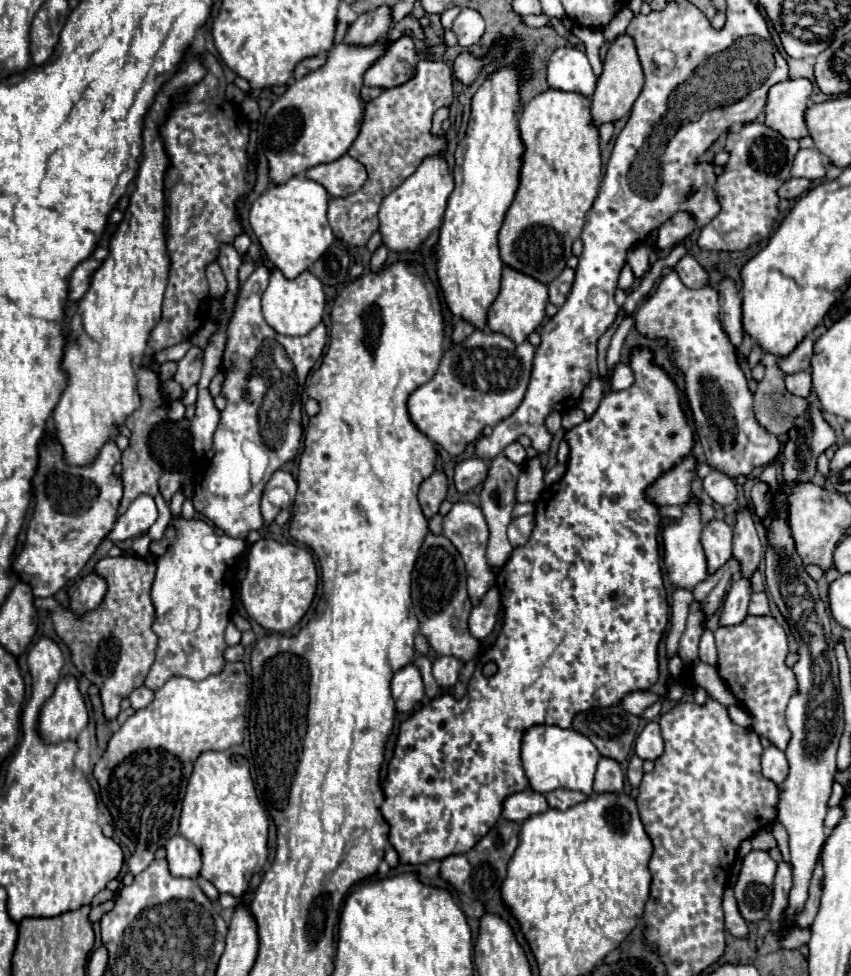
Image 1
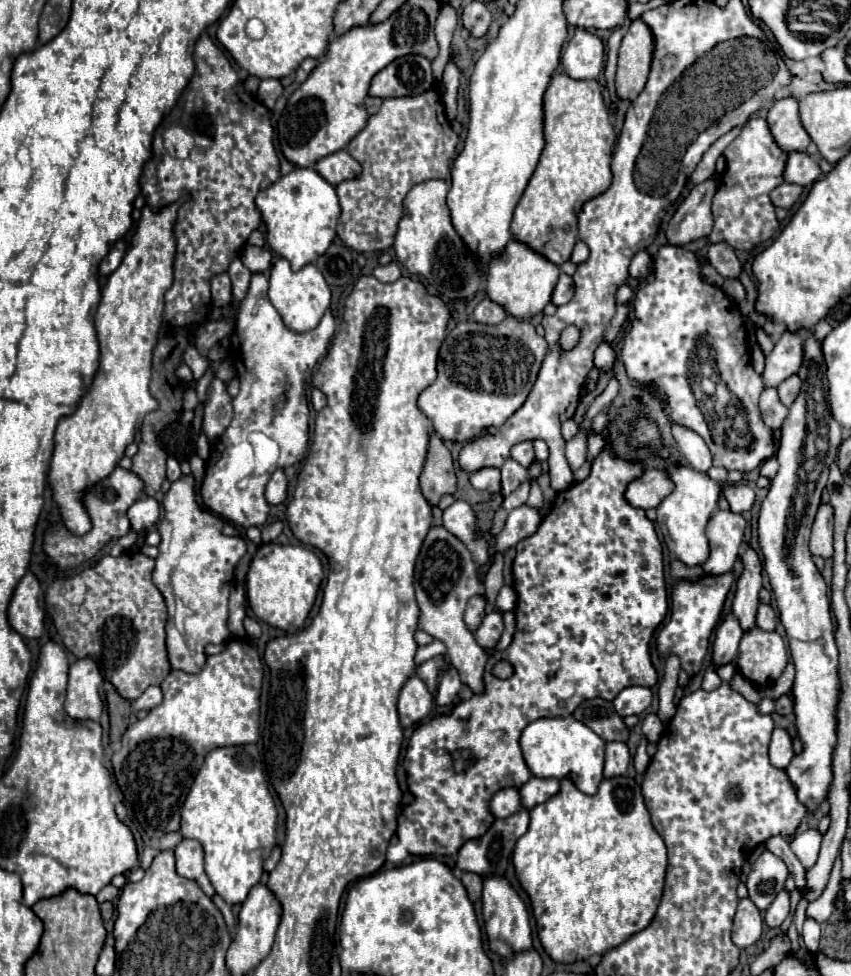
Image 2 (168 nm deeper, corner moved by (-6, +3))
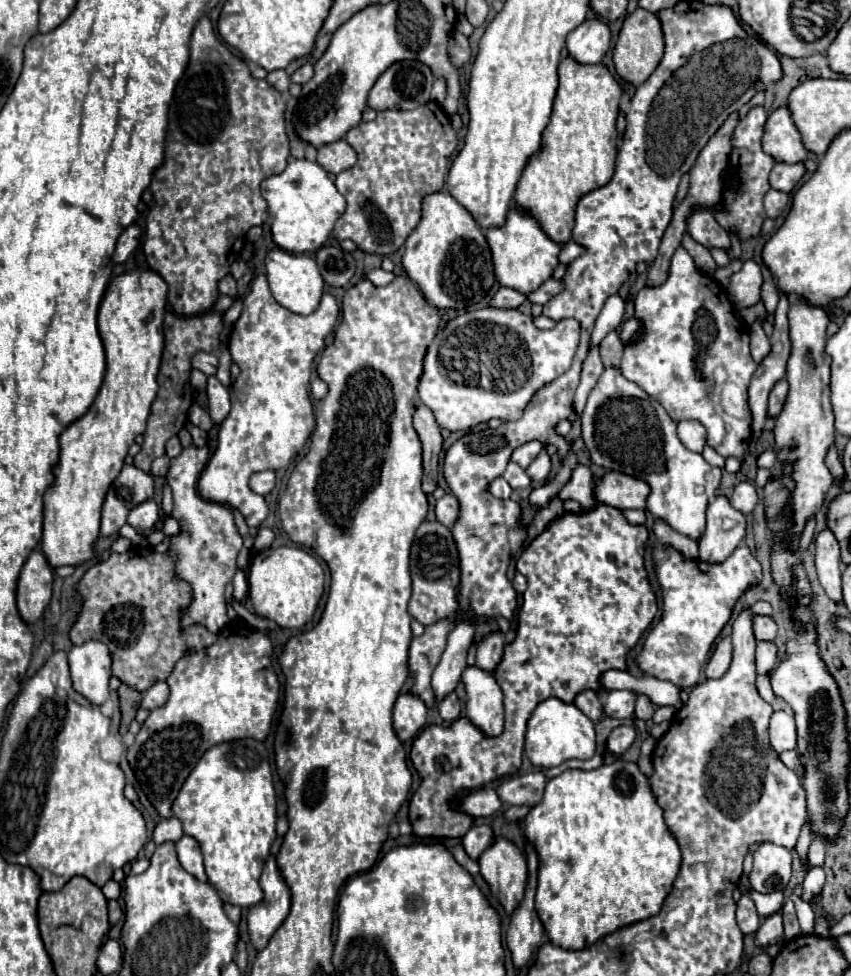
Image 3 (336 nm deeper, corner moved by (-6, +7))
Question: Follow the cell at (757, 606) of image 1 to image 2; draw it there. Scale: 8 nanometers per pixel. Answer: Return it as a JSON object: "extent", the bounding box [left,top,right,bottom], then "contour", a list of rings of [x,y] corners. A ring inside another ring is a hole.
{"extent":[756,605,777,631],"contour":[[[760,605],[756,615],[756,625],[764,631],[774,631],[777,625],[777,612],[770,605]]]}

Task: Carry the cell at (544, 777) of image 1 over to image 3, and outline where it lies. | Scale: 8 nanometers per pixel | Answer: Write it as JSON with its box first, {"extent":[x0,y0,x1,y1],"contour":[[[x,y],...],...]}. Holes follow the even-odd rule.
{"extent":[524,697,596,769],"contour":[[[550,697],[534,709],[528,721],[526,745],[524,745],[524,753],[532,761],[534,767],[552,769],[552,767],[562,765],[568,759],[584,761],[584,759],[590,759],[594,751],[596,751],[594,723],[576,705],[568,705],[556,697]]]}

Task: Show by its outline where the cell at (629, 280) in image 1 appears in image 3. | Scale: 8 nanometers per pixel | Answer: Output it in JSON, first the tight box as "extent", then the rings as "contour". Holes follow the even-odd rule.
{"extent":[592,295,624,345],"contour":[[[620,295],[608,297],[592,331],[592,345],[598,345],[610,331],[616,331],[618,325],[622,323],[622,317],[624,317],[624,301],[620,299]]]}

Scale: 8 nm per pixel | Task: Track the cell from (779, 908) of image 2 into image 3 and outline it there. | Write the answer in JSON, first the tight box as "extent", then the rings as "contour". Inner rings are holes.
{"extent":[756,913,782,947],"contour":[[[772,913],[762,921],[762,925],[756,933],[756,945],[768,947],[774,941],[778,941],[780,937],[782,937],[782,913]]]}

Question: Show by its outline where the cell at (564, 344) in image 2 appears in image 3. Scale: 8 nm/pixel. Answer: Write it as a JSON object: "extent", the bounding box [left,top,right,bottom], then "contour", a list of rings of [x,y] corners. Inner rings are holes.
{"extent":[418,307,580,431],"contour":[[[486,307],[464,313],[448,321],[428,347],[418,397],[432,409],[436,423],[448,431],[468,431],[492,417],[516,421],[542,385],[570,369],[578,341],[580,323],[572,319],[562,319],[554,329],[542,331],[518,309]]]}

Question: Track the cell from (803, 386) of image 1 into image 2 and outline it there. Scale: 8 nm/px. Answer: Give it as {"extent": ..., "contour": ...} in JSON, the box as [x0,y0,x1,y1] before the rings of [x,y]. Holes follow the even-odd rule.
{"extent":[778,375,800,407],"contour":[[[796,375],[788,377],[786,381],[782,381],[782,383],[778,385],[778,399],[780,399],[780,403],[784,403],[786,407],[792,405],[792,401],[798,397],[798,393],[800,393],[800,377],[796,377]]]}

